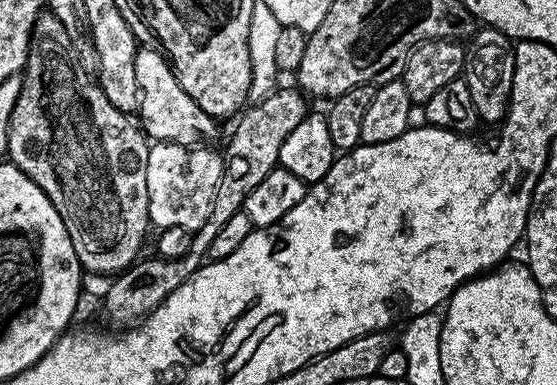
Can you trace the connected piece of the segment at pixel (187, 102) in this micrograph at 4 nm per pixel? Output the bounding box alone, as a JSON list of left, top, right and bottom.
[135,46,218,148]

